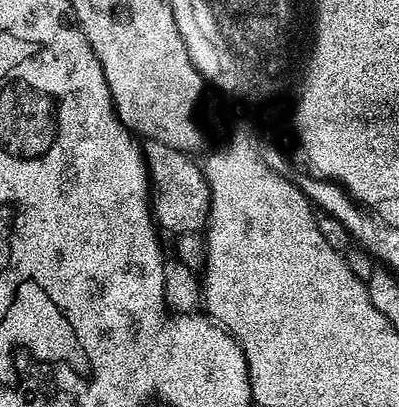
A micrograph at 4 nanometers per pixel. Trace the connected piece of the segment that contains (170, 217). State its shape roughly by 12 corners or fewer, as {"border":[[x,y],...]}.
{"border":[[148,141],[153,217],[171,236],[207,225],[211,194],[190,153]]}

